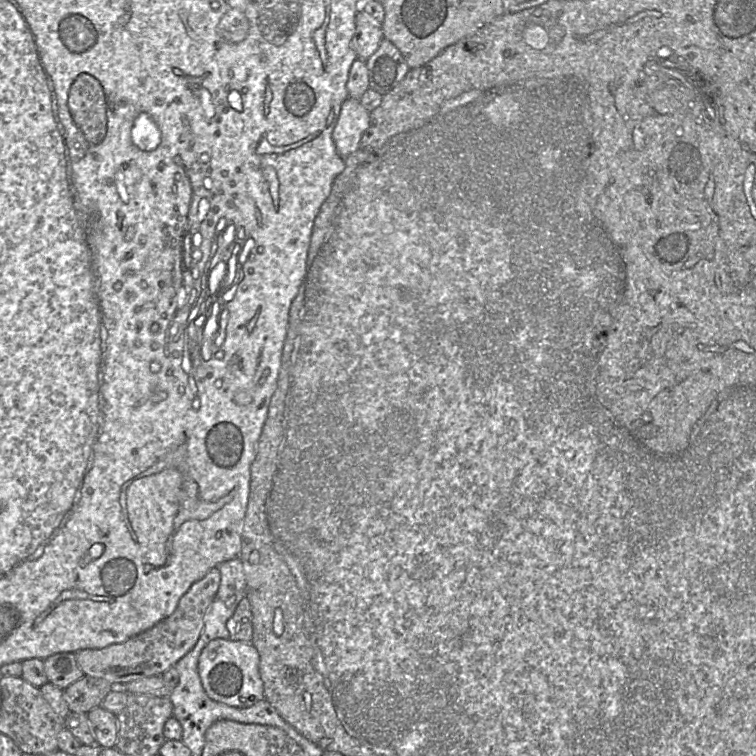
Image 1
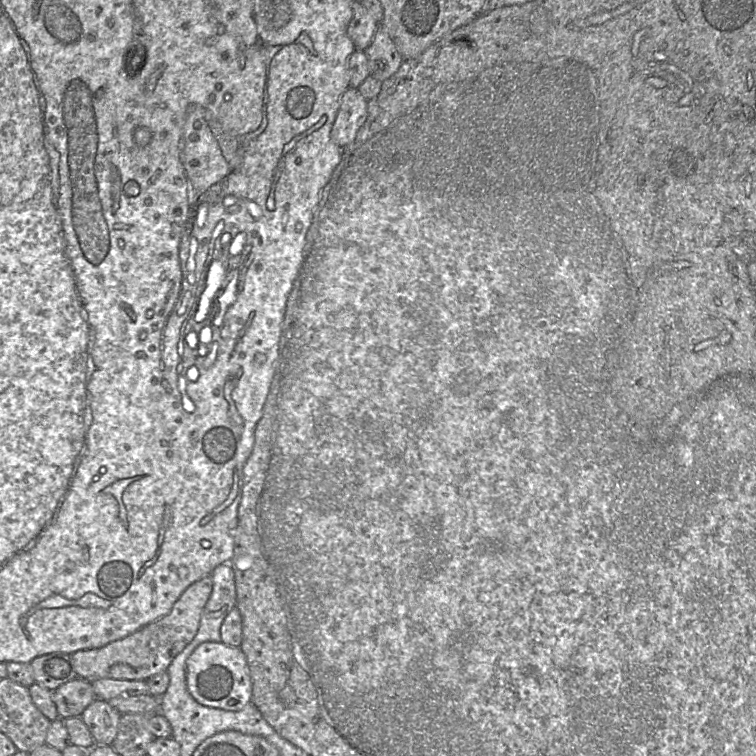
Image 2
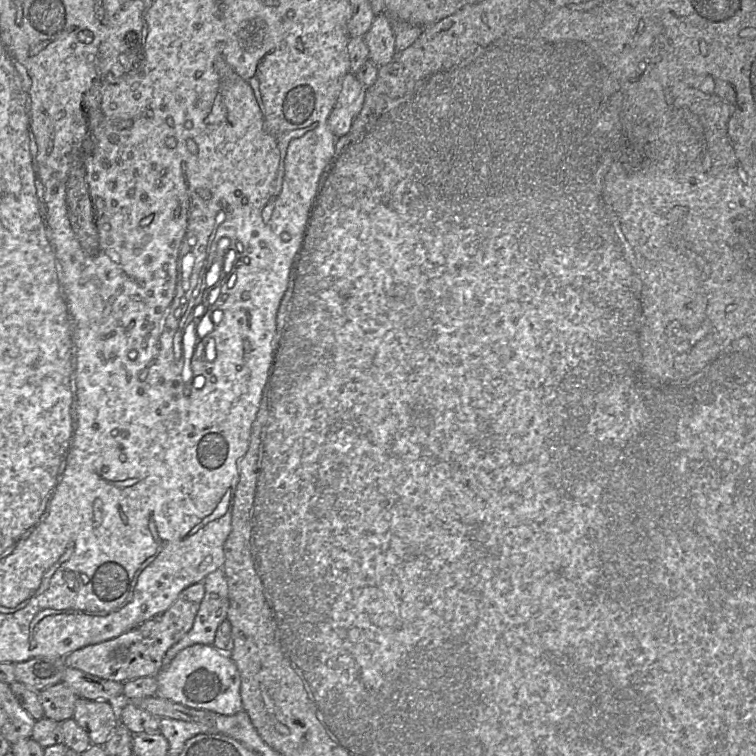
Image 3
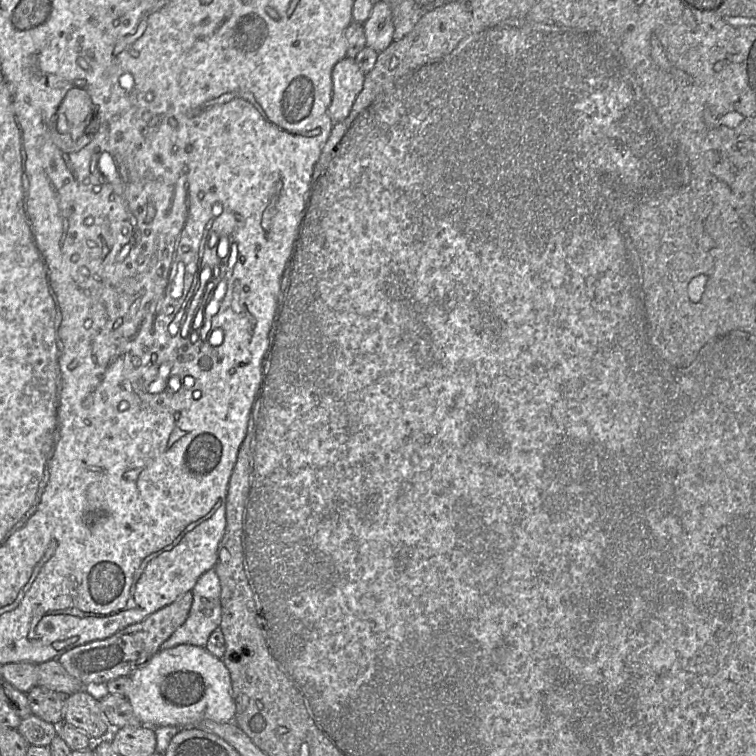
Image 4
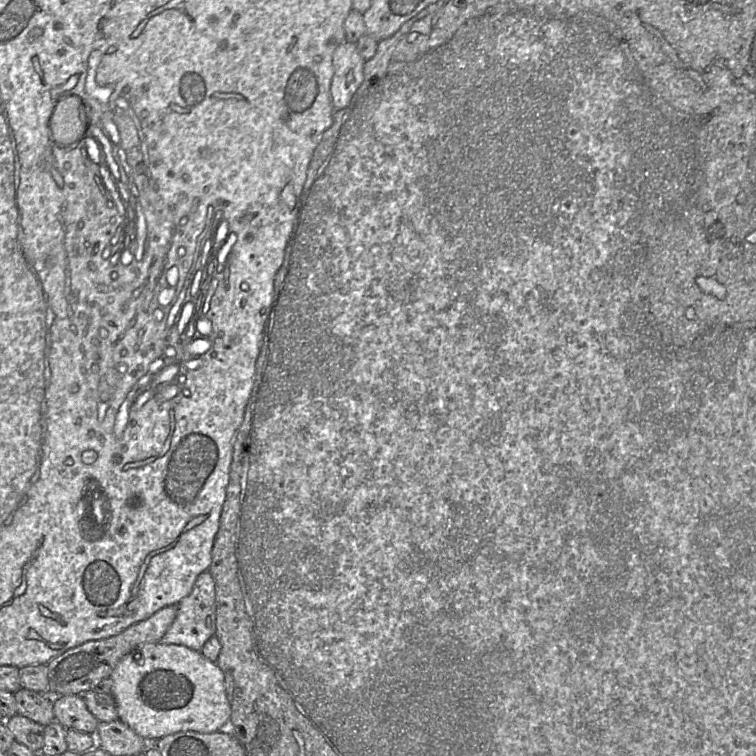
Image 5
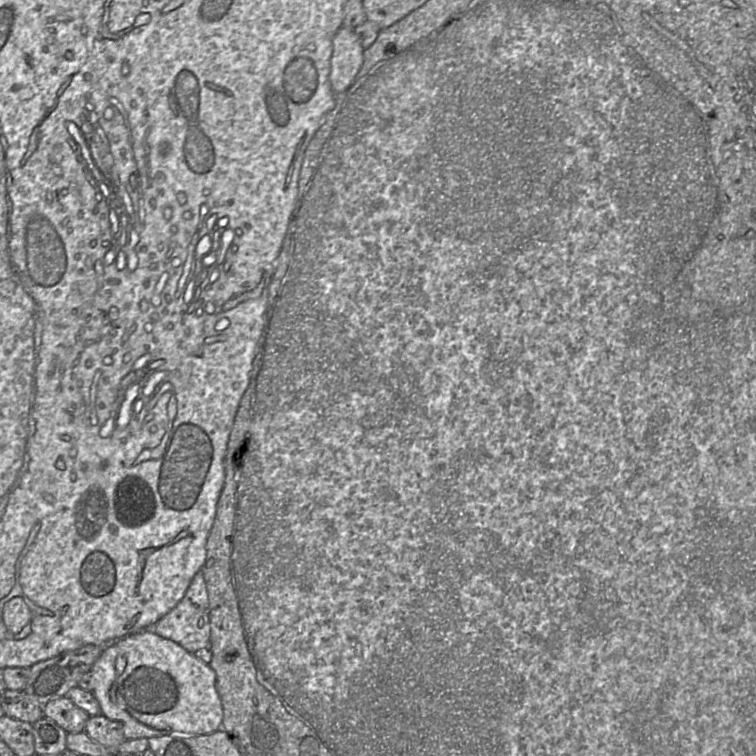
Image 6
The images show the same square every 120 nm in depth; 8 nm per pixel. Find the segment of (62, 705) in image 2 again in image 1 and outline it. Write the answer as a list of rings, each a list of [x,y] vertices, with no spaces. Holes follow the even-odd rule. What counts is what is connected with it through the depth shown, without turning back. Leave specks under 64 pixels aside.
[[[84,675],[63,691],[70,712],[87,714],[100,706],[114,688],[116,687],[105,679]]]

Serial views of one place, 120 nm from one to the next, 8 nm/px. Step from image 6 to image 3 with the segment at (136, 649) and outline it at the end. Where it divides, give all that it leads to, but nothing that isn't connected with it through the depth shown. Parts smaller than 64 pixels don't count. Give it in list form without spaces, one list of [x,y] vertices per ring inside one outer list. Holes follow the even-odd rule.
[[[195,644],[181,650],[168,666],[160,670],[156,680],[158,697],[223,715],[243,710],[237,666],[229,654],[218,651],[213,645]]]

